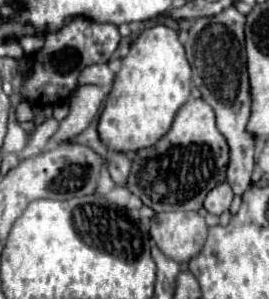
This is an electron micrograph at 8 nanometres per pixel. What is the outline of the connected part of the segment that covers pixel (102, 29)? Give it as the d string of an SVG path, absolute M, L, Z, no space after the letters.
M84 16L72 18L72 22L64 24L60 30L46 34L44 48L32 58L34 74L22 84L22 98L28 98L40 106L64 100L64 96L76 90L76 80L82 68L90 64L108 62L118 42L120 42L120 32L116 24L100 24Z

